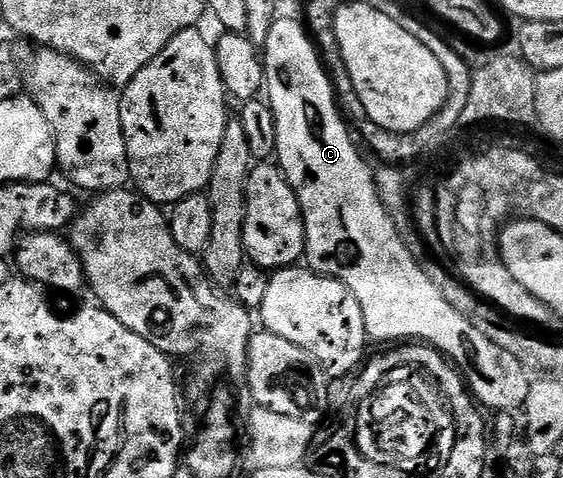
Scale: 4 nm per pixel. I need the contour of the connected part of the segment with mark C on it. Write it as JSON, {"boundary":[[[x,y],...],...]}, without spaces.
{"boundary":[[[283,16],[276,19],[269,31],[269,39],[261,47],[261,56],[265,101],[271,106],[274,117],[277,164],[293,187],[303,212],[303,226],[307,232],[306,264],[316,273],[336,277],[355,296],[357,303],[361,303],[361,315],[365,315],[367,336],[372,342],[403,343],[408,339],[418,339],[434,346],[454,362],[480,406],[488,405],[491,411],[522,410],[533,382],[523,370],[524,362],[497,347],[497,343],[489,340],[480,329],[473,327],[473,323],[469,323],[469,319],[465,319],[463,313],[452,307],[439,286],[429,279],[420,258],[410,253],[389,211],[382,205],[372,166],[367,166],[366,159],[355,146],[356,138],[335,100],[330,76],[304,22]]]}

